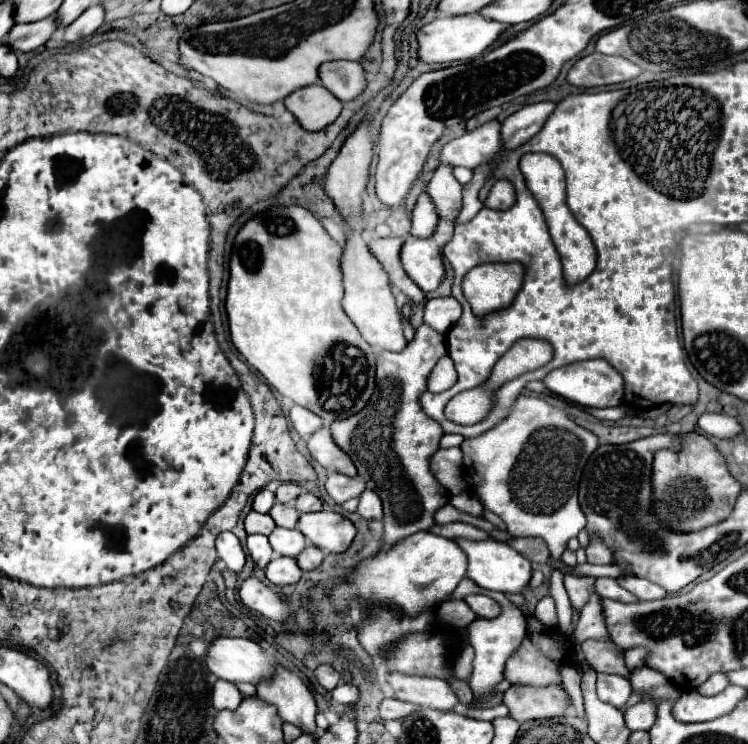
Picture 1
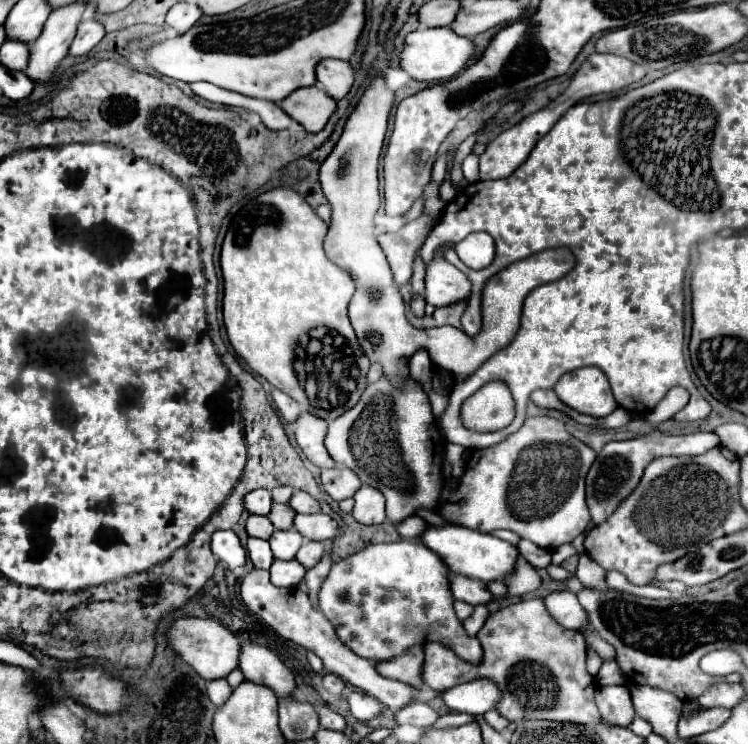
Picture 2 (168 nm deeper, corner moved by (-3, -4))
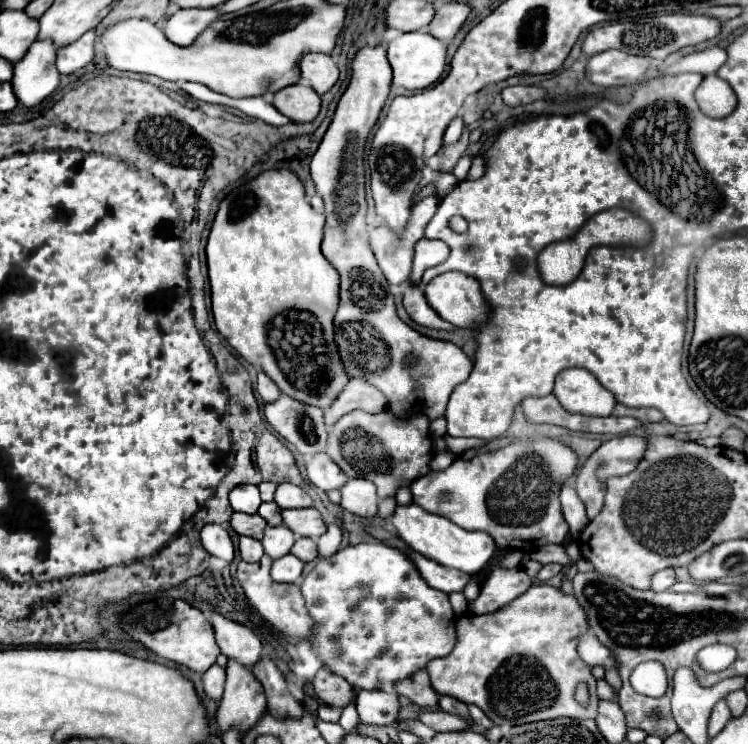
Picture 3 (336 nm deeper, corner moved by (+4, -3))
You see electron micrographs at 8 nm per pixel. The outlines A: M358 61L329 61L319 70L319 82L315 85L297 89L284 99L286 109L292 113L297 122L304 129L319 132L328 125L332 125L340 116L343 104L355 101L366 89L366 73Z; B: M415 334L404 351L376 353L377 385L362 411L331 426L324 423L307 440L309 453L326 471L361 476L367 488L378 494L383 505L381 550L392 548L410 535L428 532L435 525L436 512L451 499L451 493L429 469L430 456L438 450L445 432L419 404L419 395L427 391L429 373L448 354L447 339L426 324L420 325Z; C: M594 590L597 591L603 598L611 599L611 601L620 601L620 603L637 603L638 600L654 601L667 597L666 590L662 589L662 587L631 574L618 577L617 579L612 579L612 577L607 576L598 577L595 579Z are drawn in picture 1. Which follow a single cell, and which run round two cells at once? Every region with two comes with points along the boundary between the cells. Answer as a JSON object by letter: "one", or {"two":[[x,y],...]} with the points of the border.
{"A":{"two":[[319,83],[329,90],[342,104]]},"B":{"two":[[329,426],[328,428],[333,440],[348,455],[358,475]]},"C":{"two":[[617,579],[616,581],[621,586],[629,590],[638,599]]}}

